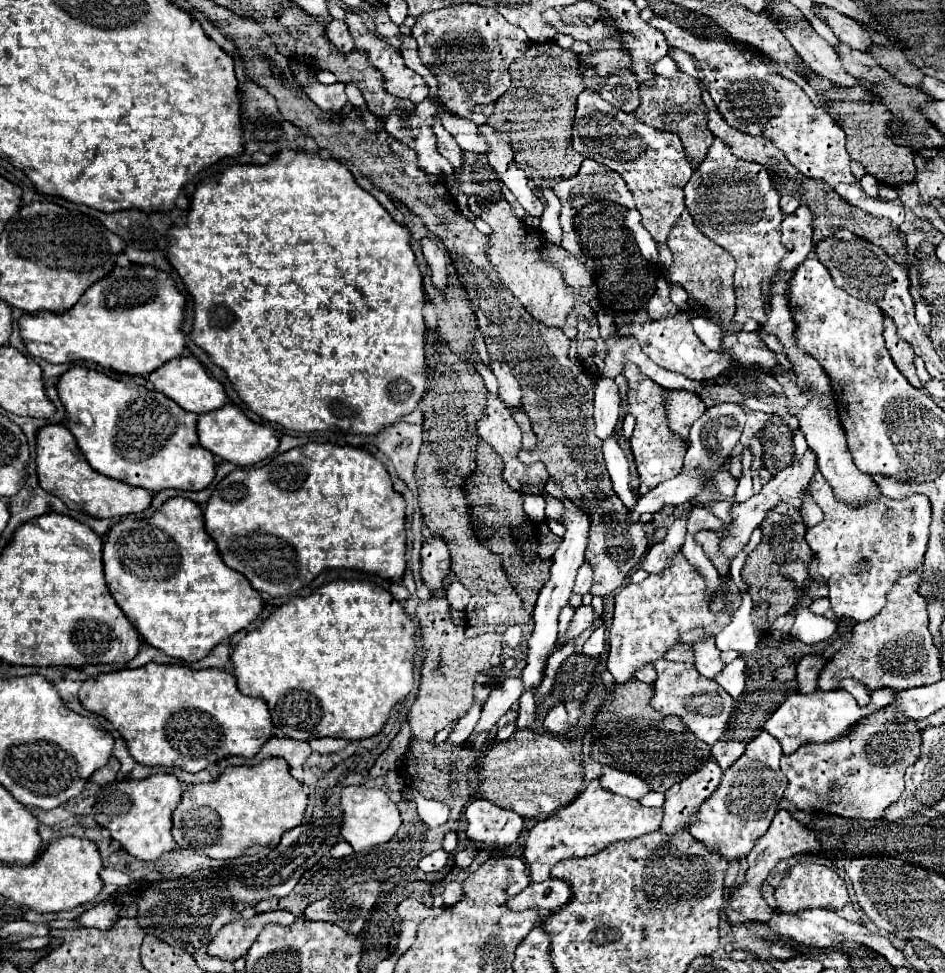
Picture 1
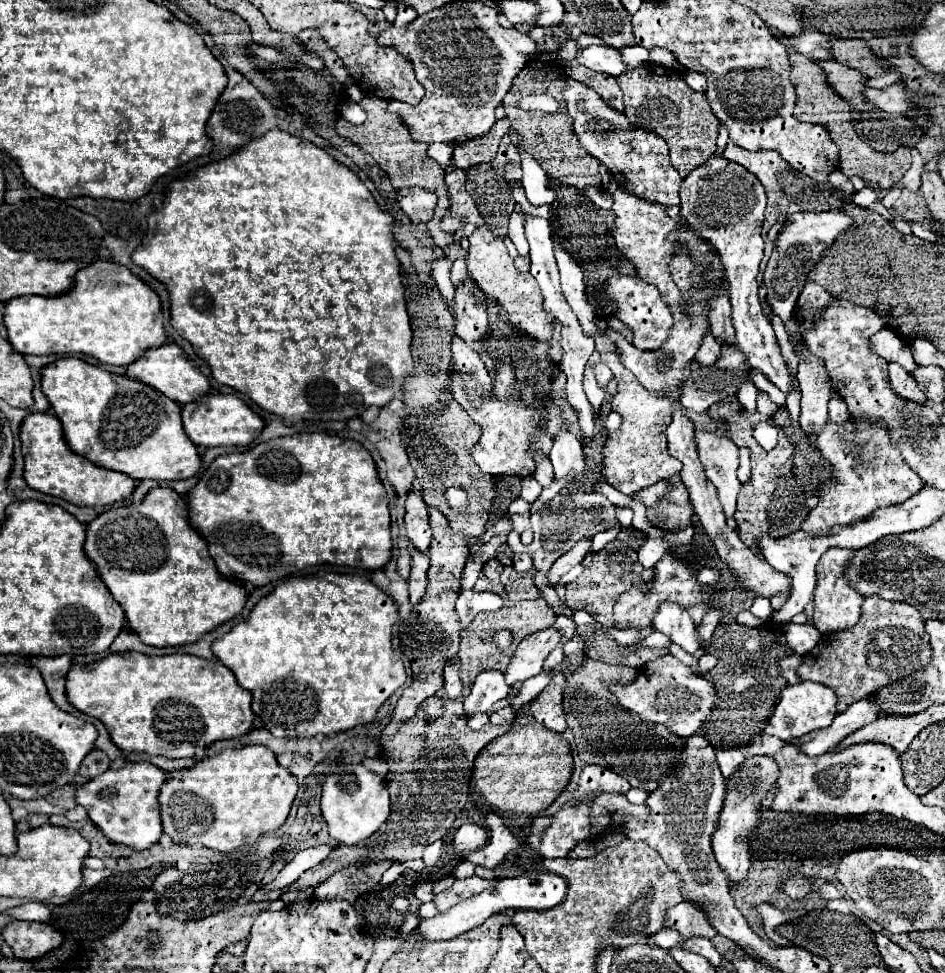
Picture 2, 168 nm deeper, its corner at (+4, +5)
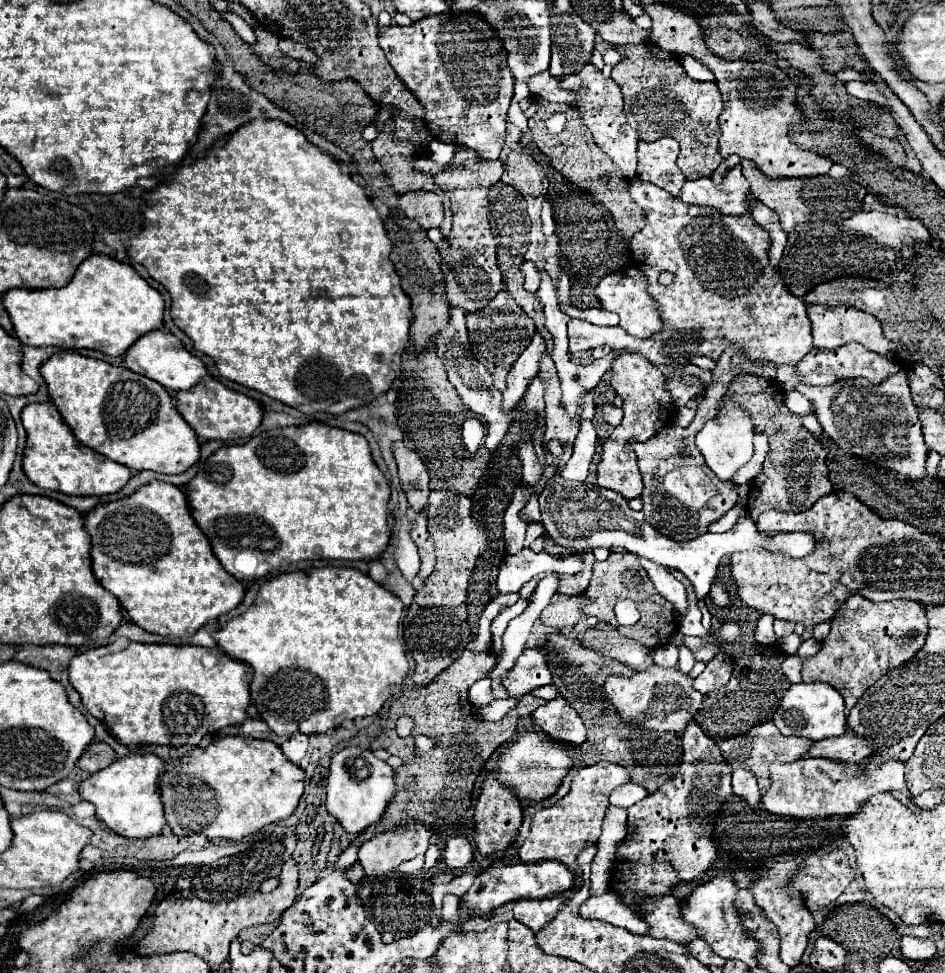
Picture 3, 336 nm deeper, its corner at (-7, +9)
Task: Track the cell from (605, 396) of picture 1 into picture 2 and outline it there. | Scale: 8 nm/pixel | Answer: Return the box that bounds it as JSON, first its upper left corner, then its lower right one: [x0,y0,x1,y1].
[591,352,613,388]

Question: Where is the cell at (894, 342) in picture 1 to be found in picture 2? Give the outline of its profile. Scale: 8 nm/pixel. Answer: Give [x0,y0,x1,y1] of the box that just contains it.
[889,362,927,402]

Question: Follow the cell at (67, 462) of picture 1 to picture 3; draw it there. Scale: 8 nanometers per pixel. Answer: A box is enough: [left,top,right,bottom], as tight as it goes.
[22,402,130,496]

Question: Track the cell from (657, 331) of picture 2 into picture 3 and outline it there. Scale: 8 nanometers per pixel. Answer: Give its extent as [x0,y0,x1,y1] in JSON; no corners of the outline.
[594,266,662,338]

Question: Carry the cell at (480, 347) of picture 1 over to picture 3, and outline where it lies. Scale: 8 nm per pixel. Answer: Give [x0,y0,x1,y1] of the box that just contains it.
[428,140,454,164]

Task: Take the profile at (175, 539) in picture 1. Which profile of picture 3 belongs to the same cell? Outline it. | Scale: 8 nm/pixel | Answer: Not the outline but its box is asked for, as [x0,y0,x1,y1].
[84,480,244,638]

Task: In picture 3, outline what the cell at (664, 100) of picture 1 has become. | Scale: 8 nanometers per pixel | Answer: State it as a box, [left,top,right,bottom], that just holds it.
[612,44,722,180]

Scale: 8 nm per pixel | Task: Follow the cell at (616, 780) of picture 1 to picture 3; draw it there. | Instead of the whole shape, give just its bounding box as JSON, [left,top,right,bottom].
[518,762,628,868]

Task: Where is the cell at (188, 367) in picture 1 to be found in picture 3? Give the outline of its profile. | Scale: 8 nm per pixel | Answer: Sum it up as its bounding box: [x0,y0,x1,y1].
[124,330,208,390]

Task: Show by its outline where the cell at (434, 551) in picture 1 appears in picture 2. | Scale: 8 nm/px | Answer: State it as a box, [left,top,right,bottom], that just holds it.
[405,492,431,554]

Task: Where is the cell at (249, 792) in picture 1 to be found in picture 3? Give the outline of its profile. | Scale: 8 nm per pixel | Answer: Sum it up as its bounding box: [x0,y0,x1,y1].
[160,736,304,840]

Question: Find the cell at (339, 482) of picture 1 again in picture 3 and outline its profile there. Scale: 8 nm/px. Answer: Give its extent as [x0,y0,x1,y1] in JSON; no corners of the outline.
[186,422,390,582]

